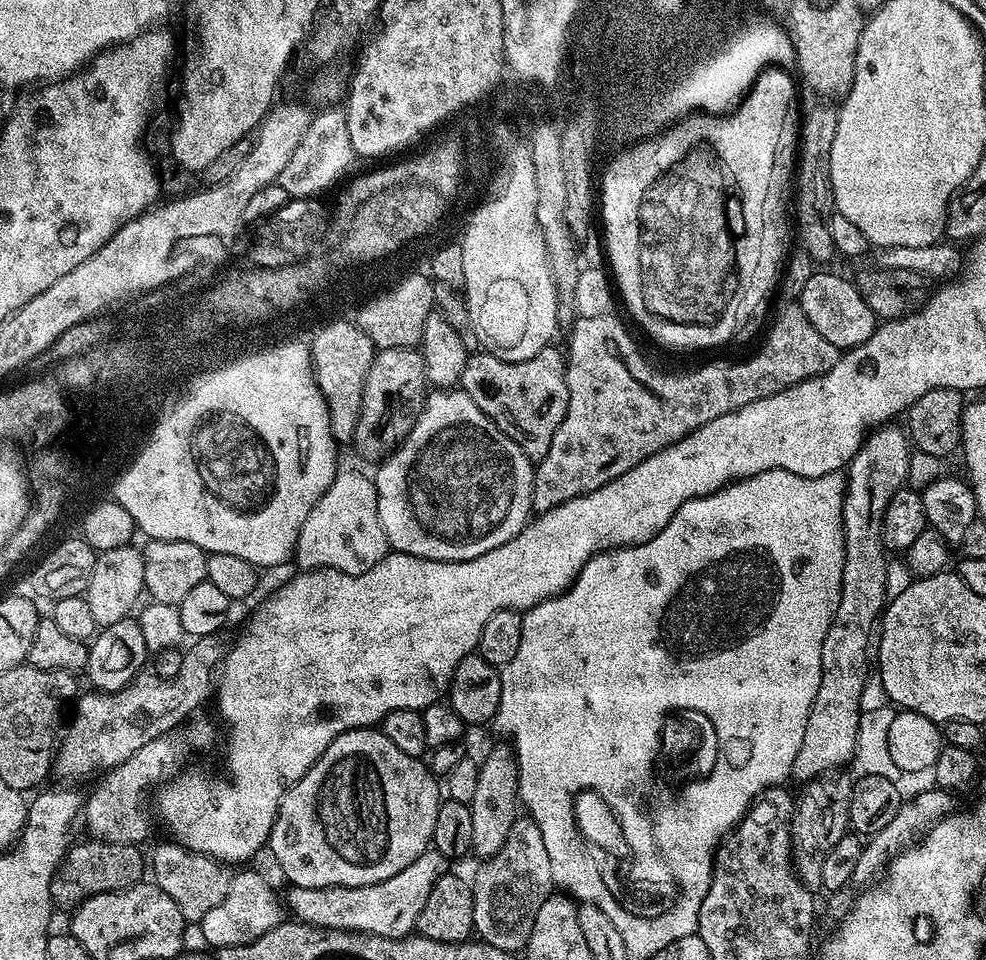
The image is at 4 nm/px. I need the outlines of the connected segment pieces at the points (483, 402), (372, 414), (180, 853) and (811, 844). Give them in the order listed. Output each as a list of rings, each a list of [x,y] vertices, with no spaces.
[[[549,346],[534,354],[534,358],[526,358],[526,362],[506,362],[494,358],[488,352],[480,350],[469,355],[466,370],[462,370],[462,378],[459,387],[467,394],[471,404],[478,406],[481,417],[492,420],[506,438],[513,440],[526,454],[528,459],[538,462],[546,458],[546,450],[550,450],[550,442],[554,442],[554,434],[558,426],[562,426],[562,418],[566,418],[566,406],[568,405],[568,383],[564,377],[566,371],[565,357]]]
[[[382,348],[373,355],[368,372],[358,397],[358,415],[356,427],[352,430],[351,447],[356,447],[356,452],[364,460],[383,462],[399,448],[400,443],[410,434],[414,422],[420,416],[426,399],[426,381],[424,378],[424,360],[416,348]]]
[[[169,842],[150,856],[150,876],[156,887],[170,894],[174,906],[182,910],[185,922],[199,922],[210,914],[210,910],[214,910],[214,906],[218,906],[218,902],[222,902],[222,898],[226,898],[230,872],[219,860],[211,860],[209,856],[190,852],[175,842]]]
[[[812,782],[807,785],[808,793],[795,801],[792,809],[792,866],[800,878],[801,884],[807,884],[809,889],[821,887],[820,875],[822,862],[826,854],[849,831],[848,806],[824,785],[824,782]]]

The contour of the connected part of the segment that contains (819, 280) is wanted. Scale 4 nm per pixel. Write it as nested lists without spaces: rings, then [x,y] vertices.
[[[813,271],[812,277],[802,289],[798,306],[806,314],[810,326],[826,338],[838,350],[857,348],[864,344],[870,334],[874,334],[878,317],[872,312],[867,300],[851,279],[844,276],[835,276],[832,272]]]

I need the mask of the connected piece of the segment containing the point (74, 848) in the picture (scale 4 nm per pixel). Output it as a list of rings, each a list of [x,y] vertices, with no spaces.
[[[85,839],[85,844],[73,843],[68,854],[56,868],[50,882],[52,903],[57,909],[75,910],[86,898],[94,894],[117,892],[141,883],[146,876],[146,856],[134,844],[119,844],[105,840]]]

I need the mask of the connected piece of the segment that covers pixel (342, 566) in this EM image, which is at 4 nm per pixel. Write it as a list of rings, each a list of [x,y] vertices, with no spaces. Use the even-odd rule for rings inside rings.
[[[337,471],[334,482],[330,482],[330,486],[326,490],[326,494],[322,494],[322,498],[318,498],[318,502],[314,506],[314,510],[310,510],[310,514],[306,514],[306,522],[302,522],[300,533],[298,534],[298,542],[294,553],[295,563],[300,563],[299,567],[304,570],[315,570],[317,568],[333,568],[339,572],[345,572],[351,576],[362,574],[366,570],[370,570],[378,562],[382,562],[384,557],[388,555],[390,549],[388,547],[388,539],[384,533],[382,522],[378,518],[378,502],[376,501],[376,486],[371,475],[363,476],[360,472],[344,472]]]

